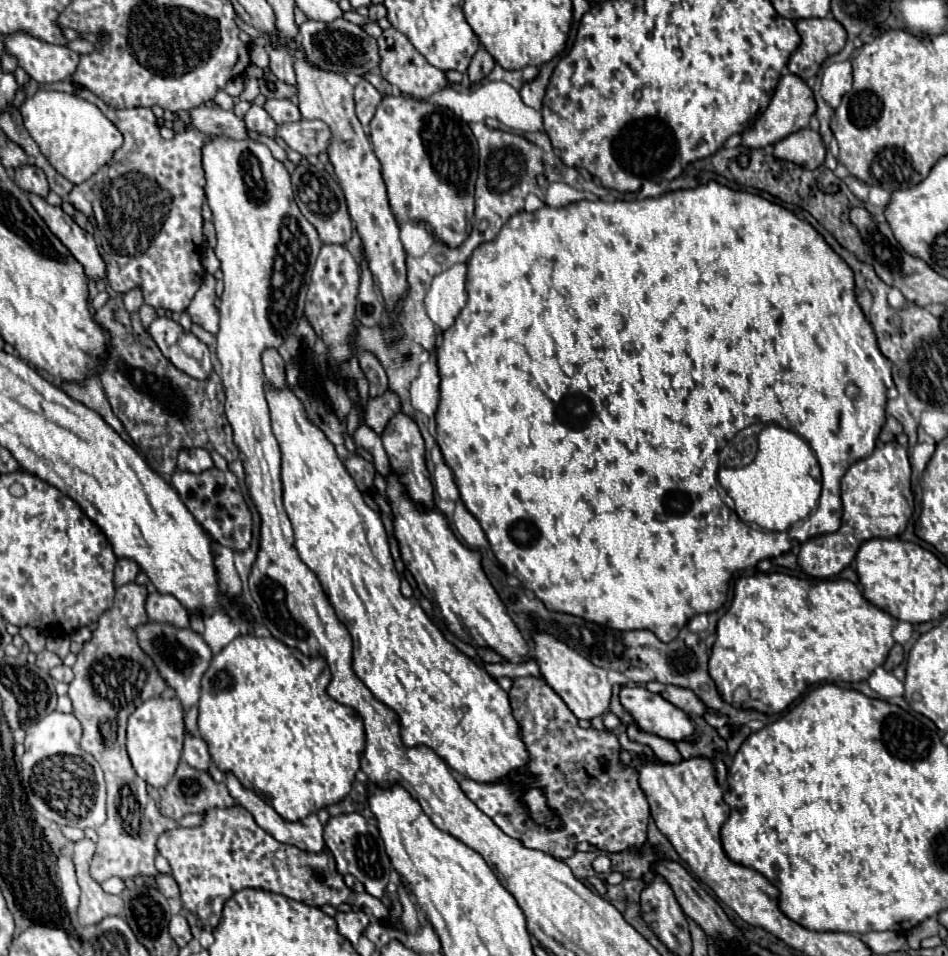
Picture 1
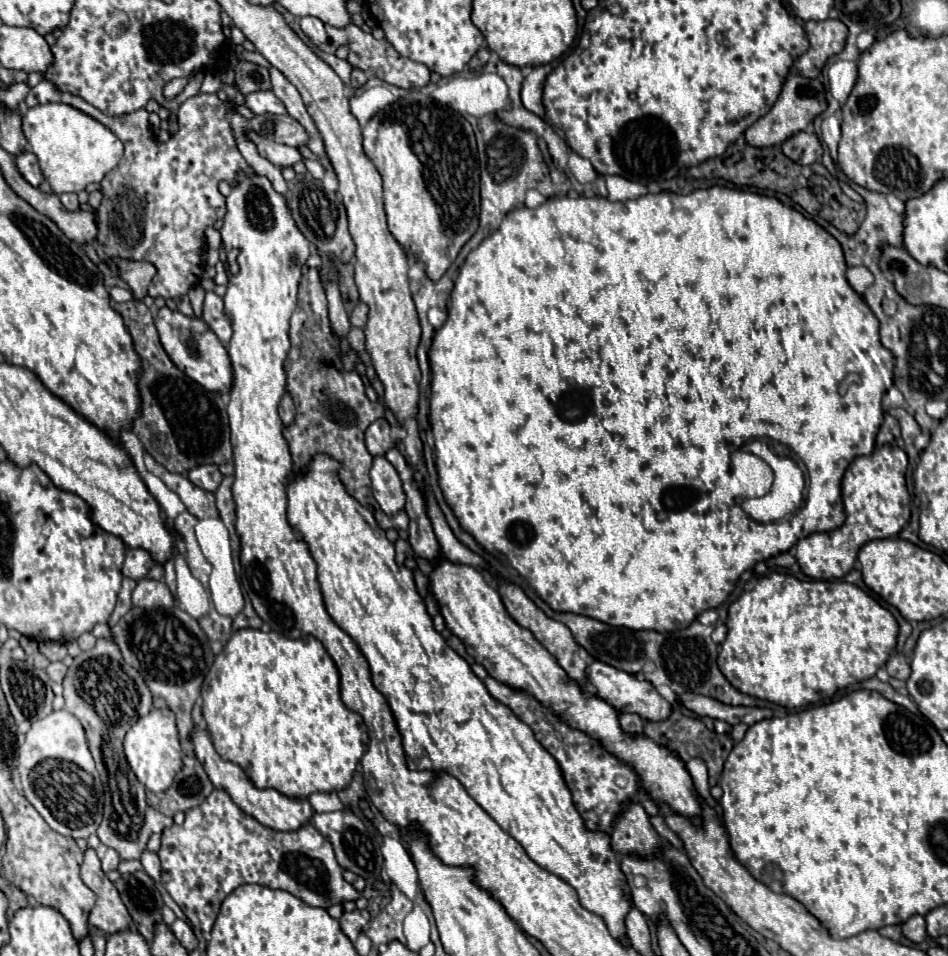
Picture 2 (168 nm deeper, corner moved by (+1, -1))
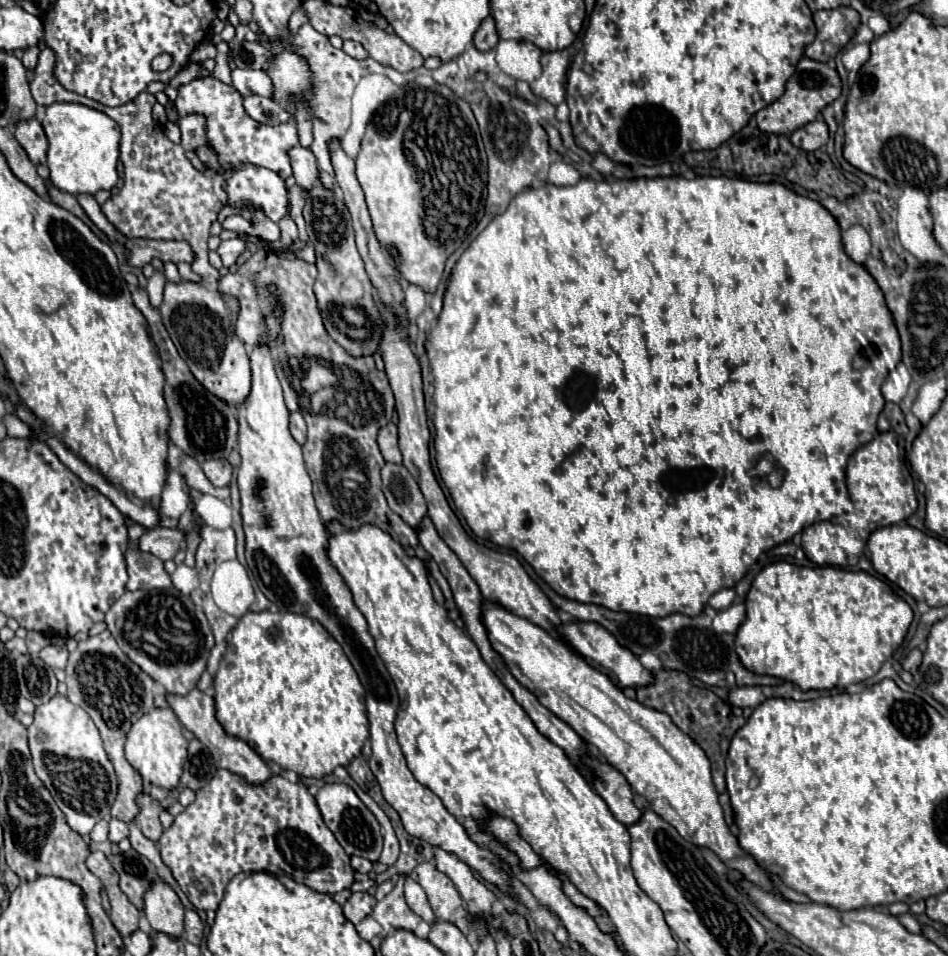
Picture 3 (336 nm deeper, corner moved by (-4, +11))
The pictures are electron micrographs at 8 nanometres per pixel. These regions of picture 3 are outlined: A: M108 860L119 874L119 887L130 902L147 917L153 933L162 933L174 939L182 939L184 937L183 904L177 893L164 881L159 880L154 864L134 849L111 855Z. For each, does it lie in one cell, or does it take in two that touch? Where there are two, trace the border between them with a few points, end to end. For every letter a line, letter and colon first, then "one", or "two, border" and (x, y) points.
A: two, border (158, 881), (154, 882), (144, 893), (143, 911)

